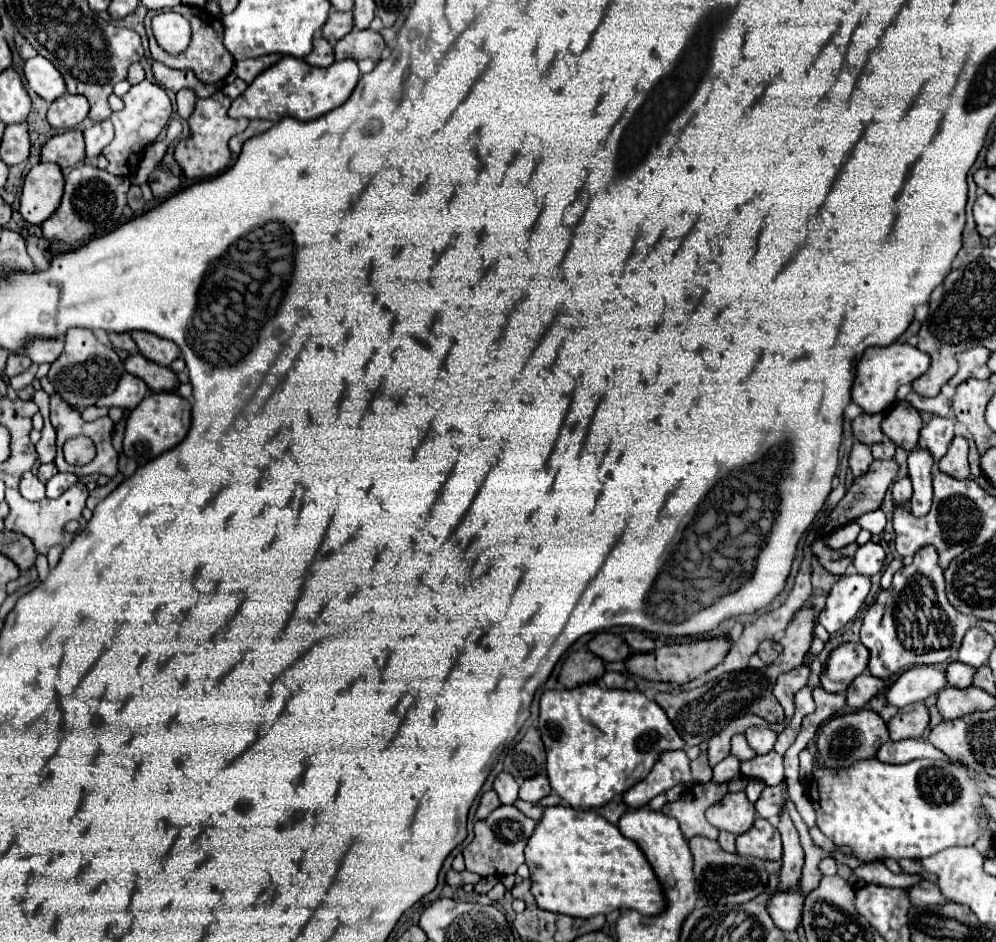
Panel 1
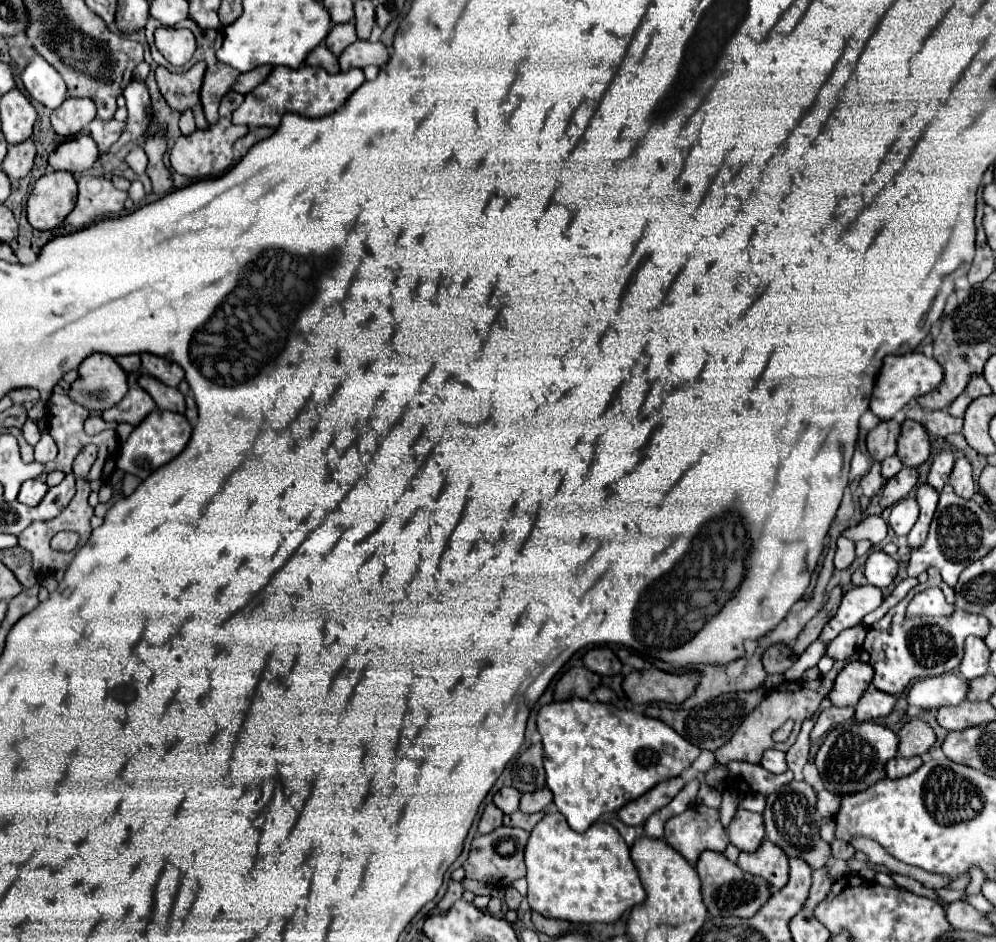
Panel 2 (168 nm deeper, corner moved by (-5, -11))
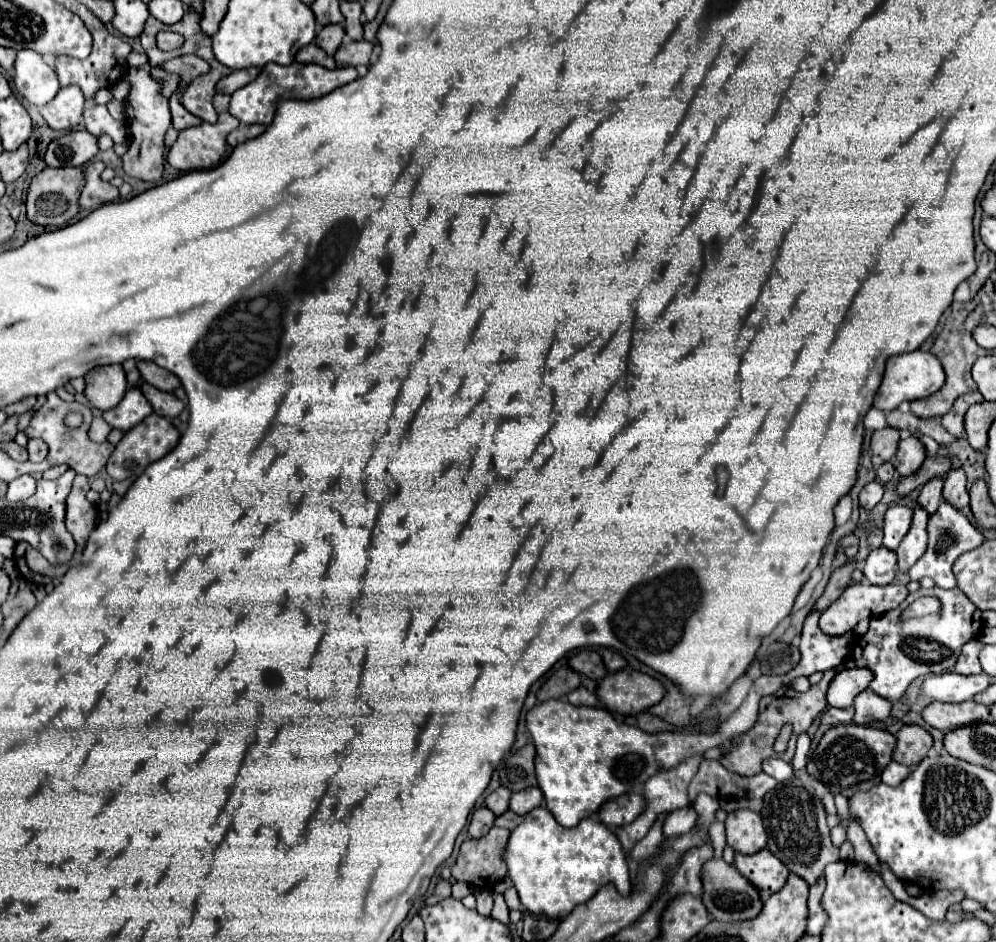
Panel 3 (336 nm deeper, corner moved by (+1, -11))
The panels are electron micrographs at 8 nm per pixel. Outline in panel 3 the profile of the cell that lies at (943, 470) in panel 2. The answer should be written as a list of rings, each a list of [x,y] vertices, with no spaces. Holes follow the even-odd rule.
[[[936,477],[936,479],[928,481],[928,483],[920,489],[920,495],[918,495],[916,503],[918,503],[928,515],[934,515],[934,513],[938,511],[938,505],[942,503],[942,479]]]

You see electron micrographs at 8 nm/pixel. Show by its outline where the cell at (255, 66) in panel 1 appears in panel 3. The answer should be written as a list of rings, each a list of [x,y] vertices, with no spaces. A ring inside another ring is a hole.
[[[248,67],[248,69],[240,69],[240,71],[232,71],[230,75],[226,75],[224,79],[220,79],[218,83],[218,91],[236,91],[244,85],[248,85],[250,81],[254,81],[260,73],[260,67]]]

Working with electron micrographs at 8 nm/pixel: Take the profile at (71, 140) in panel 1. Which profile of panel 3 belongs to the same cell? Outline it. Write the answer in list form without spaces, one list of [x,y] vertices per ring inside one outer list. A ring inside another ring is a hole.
[[[78,129],[54,139],[44,159],[50,167],[84,167],[96,153],[98,139],[86,129]]]

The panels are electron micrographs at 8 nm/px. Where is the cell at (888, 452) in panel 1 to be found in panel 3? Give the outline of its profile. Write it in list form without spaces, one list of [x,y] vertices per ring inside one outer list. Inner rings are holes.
[[[884,463],[884,465],[880,465],[876,469],[876,475],[878,475],[878,481],[886,485],[886,483],[890,483],[896,477],[896,469],[894,469],[892,463]]]

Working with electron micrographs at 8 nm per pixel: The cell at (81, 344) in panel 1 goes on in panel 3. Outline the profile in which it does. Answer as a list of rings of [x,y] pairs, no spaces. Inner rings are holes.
[[[120,365],[96,367],[86,375],[86,397],[90,407],[108,411],[120,403],[126,393],[126,375]]]

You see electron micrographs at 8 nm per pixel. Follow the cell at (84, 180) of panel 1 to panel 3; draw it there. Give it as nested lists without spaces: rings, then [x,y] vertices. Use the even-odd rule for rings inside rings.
[[[90,161],[86,165],[86,185],[80,195],[80,205],[84,209],[96,209],[110,201],[118,199],[118,189],[100,179],[100,173],[106,169],[104,161]]]

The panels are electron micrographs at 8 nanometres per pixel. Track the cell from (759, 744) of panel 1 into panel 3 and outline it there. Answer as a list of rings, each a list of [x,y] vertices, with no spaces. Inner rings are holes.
[[[772,757],[772,759],[764,761],[764,773],[768,773],[770,777],[774,777],[780,783],[780,781],[790,779],[792,773],[794,773],[794,769],[792,769],[790,763],[782,761],[780,757]]]

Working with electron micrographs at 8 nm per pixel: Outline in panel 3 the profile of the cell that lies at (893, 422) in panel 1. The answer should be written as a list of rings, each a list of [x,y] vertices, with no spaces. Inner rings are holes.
[[[906,435],[900,441],[900,447],[896,451],[894,467],[902,477],[906,477],[906,475],[912,475],[914,471],[918,471],[918,467],[924,463],[924,459],[926,459],[924,445],[916,437]]]

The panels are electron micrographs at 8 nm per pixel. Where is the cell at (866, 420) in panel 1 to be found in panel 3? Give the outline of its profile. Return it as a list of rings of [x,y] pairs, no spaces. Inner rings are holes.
[[[884,427],[872,435],[870,449],[872,449],[872,463],[874,467],[880,467],[882,463],[890,461],[898,449],[900,443],[900,431],[894,427]]]

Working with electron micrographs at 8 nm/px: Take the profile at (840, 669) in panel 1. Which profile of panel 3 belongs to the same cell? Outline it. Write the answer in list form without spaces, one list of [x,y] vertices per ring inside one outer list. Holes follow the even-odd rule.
[[[842,669],[830,683],[826,701],[830,707],[852,707],[856,695],[868,687],[872,671],[868,669]]]

